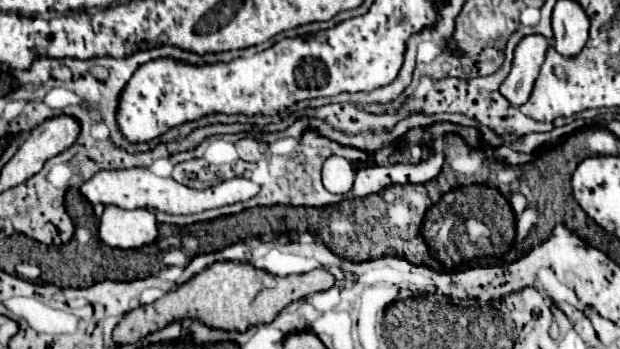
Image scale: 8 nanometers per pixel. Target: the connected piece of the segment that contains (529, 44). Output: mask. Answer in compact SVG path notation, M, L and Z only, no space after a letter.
M529 34L517 44L513 54L511 72L501 84L501 94L513 104L521 106L529 100L533 82L539 74L539 68L545 60L545 52L549 48L549 40L543 34Z

